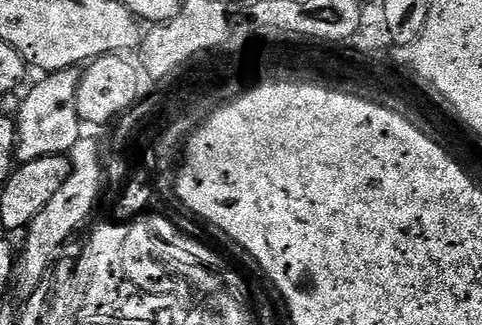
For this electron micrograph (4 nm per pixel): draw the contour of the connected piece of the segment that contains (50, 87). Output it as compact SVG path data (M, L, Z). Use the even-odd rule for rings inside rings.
M65 68L41 77L42 81L25 97L21 97L16 109L19 161L69 154L72 146L84 134L84 125L76 110L76 90L80 86L82 72L78 68Z

